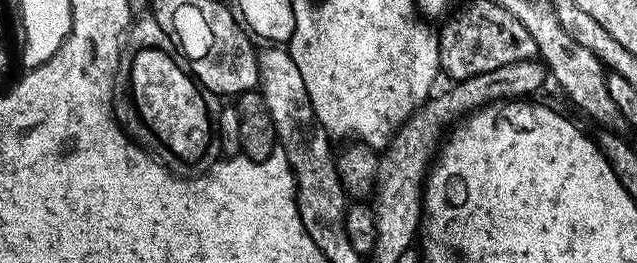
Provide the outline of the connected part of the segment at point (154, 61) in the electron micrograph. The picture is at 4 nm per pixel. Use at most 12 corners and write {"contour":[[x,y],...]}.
{"contour":[[175,55],[132,60],[132,100],[180,160],[214,140],[205,93]]}

